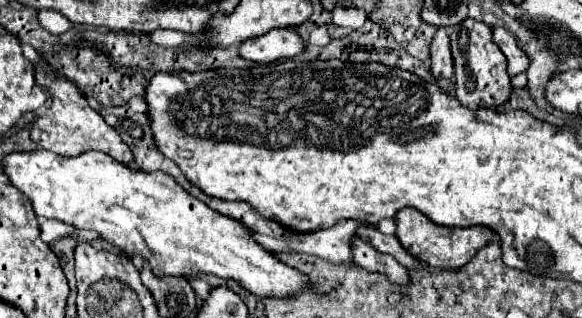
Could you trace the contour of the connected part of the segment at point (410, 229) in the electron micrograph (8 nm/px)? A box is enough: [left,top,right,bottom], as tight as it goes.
[395,209,493,269]

